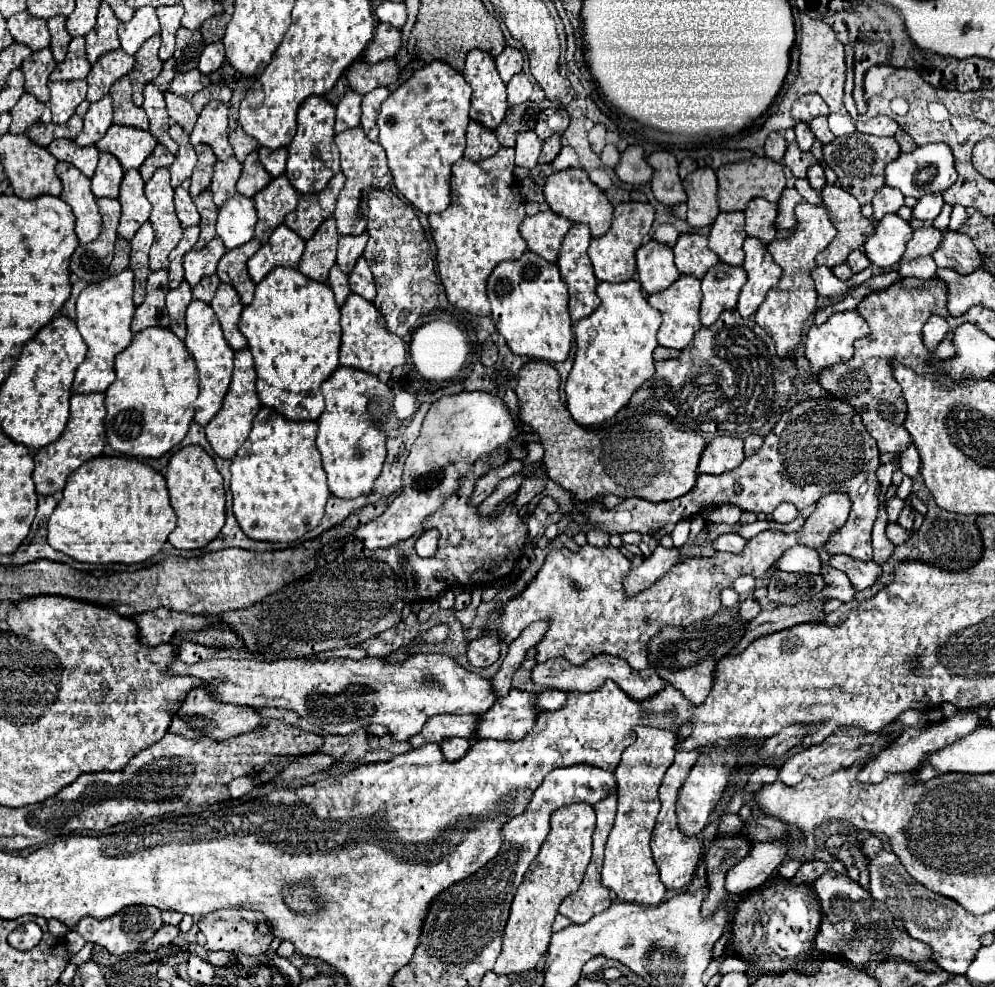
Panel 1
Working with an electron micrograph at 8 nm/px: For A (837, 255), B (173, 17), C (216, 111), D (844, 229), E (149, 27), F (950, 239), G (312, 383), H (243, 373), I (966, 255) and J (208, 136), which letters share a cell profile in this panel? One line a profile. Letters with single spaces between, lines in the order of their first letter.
A D
B
C J
E
F I
G
H

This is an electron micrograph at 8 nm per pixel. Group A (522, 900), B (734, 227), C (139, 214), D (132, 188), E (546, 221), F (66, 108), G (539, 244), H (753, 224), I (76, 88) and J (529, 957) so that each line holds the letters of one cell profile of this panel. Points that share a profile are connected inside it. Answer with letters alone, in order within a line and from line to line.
A J
B
C D
E G
F I
H

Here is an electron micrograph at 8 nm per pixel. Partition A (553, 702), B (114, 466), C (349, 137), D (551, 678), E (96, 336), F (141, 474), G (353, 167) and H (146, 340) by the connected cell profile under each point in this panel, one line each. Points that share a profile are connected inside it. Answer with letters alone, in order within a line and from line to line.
A
B F
C G
D
E
H

